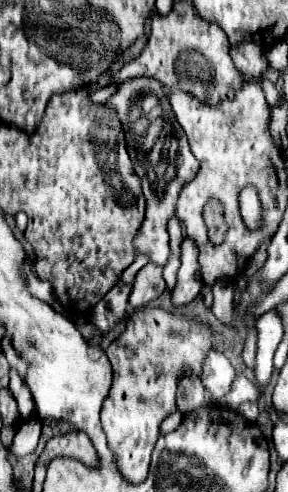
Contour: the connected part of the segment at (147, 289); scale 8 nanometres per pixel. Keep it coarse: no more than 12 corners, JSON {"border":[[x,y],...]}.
{"border":[[148,263],[134,279],[130,305],[144,307],[166,289],[162,267]]}

